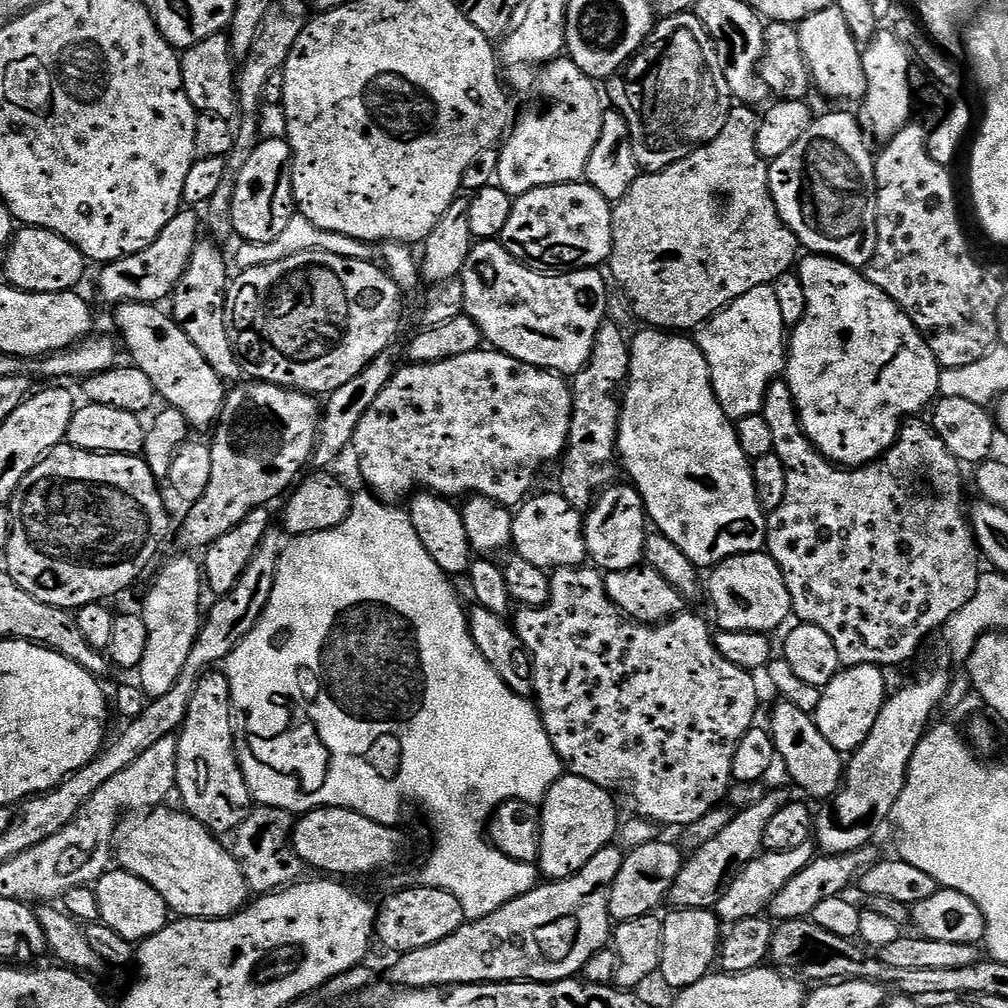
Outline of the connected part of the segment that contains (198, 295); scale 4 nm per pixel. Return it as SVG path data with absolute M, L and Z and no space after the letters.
M201 239L197 243L188 265L184 268L182 278L176 283L176 291L170 297L170 304L173 304L170 314L190 338L190 342L194 342L198 350L202 350L202 358L206 358L206 362L214 366L220 379L236 382L241 379L242 364L235 348L232 347L230 316L226 311L226 297L230 292L228 264L224 261L223 250L219 248L221 245L208 240Z

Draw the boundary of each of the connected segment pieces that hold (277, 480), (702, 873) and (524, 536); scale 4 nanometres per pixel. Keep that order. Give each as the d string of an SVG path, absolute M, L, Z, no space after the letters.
M261 380L244 383L237 383L233 387L237 388L233 392L231 389L225 395L224 408L220 411L219 421L211 433L212 440L210 439L210 486L206 486L206 494L202 494L202 498L190 505L184 521L180 524L180 540L188 548L207 550L215 540L222 538L222 534L234 530L234 526L238 526L238 522L242 522L242 518L246 518L250 510L271 505L271 500L279 501L293 487L297 477L305 471L303 468L309 467L312 452L316 449L322 408L315 395L295 392L292 388L267 384Z
M786 790L772 792L769 796L764 796L760 801L752 802L741 807L733 815L730 826L718 834L718 838L710 838L706 846L702 846L698 851L691 853L685 859L682 870L674 882L670 893L670 900L676 908L707 908L715 909L718 898L726 894L726 890L734 882L734 878L739 874L751 860L761 855L764 848L764 835L766 825L770 818L782 810L782 806L791 803L792 796Z
M552 492L545 496L533 495L515 509L511 547L515 555L545 570L581 567L588 560L584 541L584 516L581 509L570 506L564 496Z

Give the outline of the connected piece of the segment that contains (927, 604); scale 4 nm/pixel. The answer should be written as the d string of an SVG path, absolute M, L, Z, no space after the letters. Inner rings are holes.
M777 378L768 385L768 393L764 399L763 416L766 422L770 422L770 431L774 434L774 446L772 447L778 458L782 458L782 466L786 466L788 471L788 481L786 482L786 498L782 498L782 506L778 510L771 512L768 518L768 543L766 551L768 555L778 562L782 574L786 578L786 590L790 590L792 599L792 611L797 621L822 626L830 638L834 638L834 646L838 649L838 658L844 668L854 666L870 666L885 670L891 669L891 664L904 664L920 648L920 643L931 634L932 631L943 629L948 619L978 590L980 573L982 571L982 553L976 542L976 535L972 532L972 521L970 519L969 505L964 505L964 476L962 465L959 460L946 450L946 442L938 438L936 431L932 429L931 423L924 418L909 418L903 421L899 434L896 435L896 443L893 444L889 452L873 463L866 464L862 468L845 468L839 464L834 464L827 460L820 453L808 435L804 433L804 427L800 425L800 415L796 413L796 403L792 397L792 390L787 379ZM915 472L924 472L924 484L916 480L913 484L904 484Z

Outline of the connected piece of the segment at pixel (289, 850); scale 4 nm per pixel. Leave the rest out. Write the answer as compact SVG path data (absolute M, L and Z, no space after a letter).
M256 806L236 829L234 833L236 841L230 844L230 851L246 878L249 893L279 892L280 889L297 883L303 877L300 875L306 872L306 866L292 845L293 827L293 813L278 810L274 806Z

